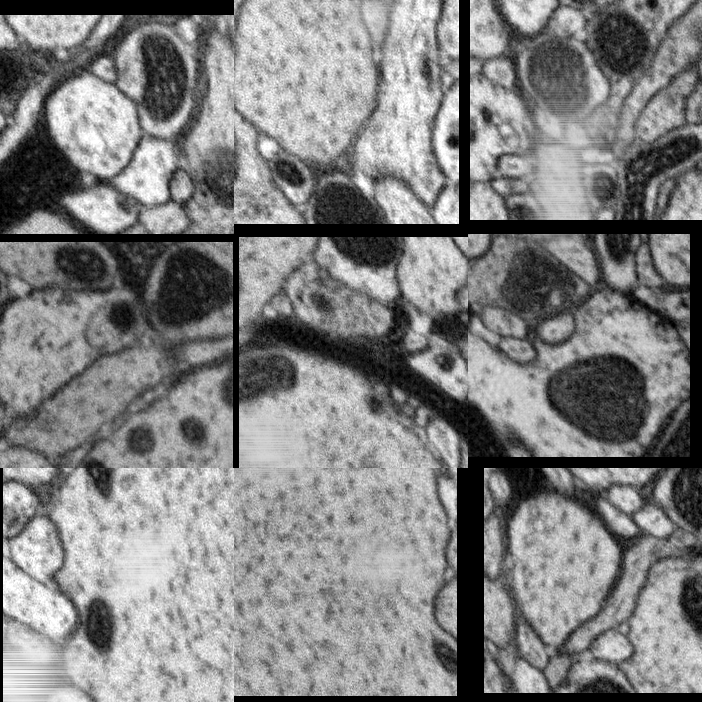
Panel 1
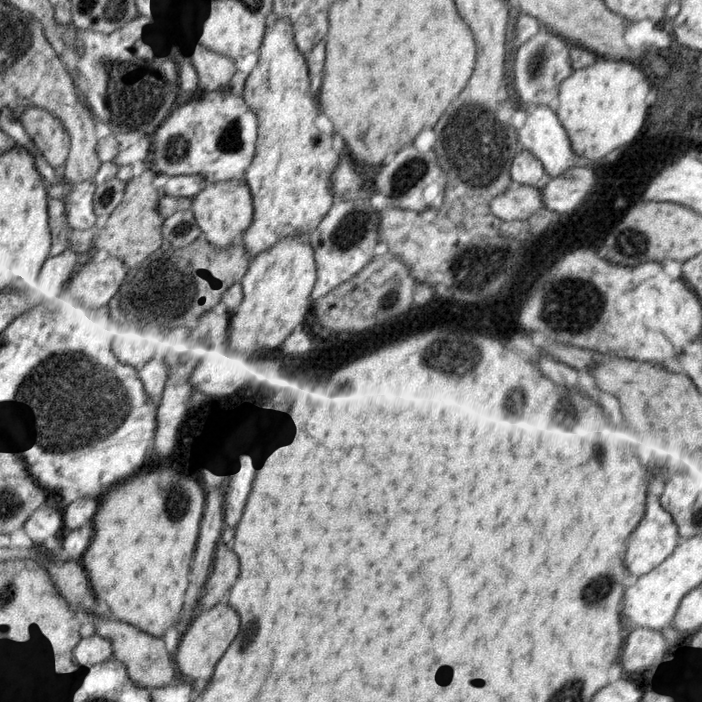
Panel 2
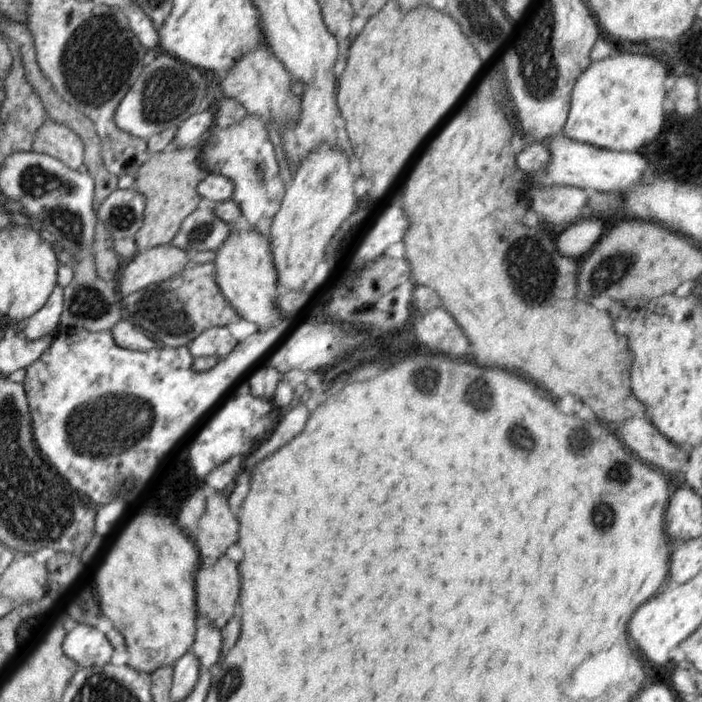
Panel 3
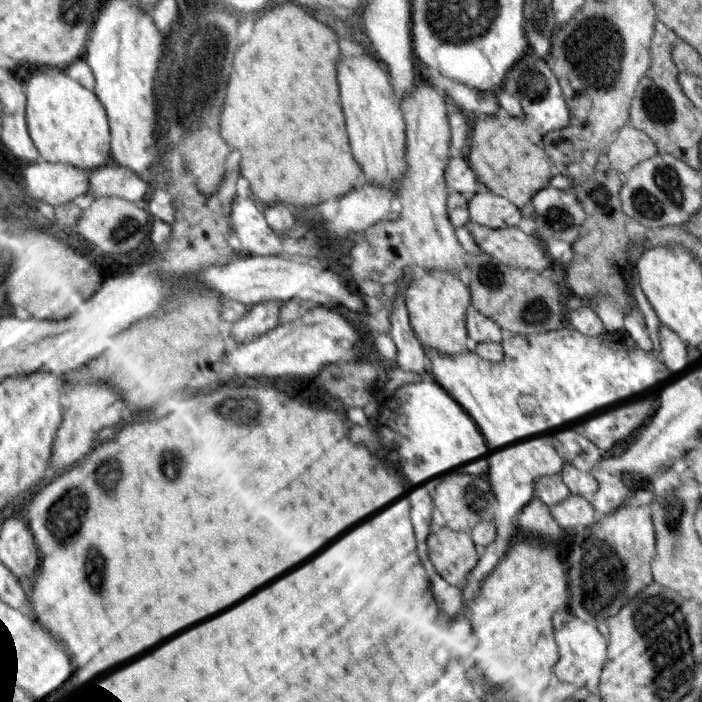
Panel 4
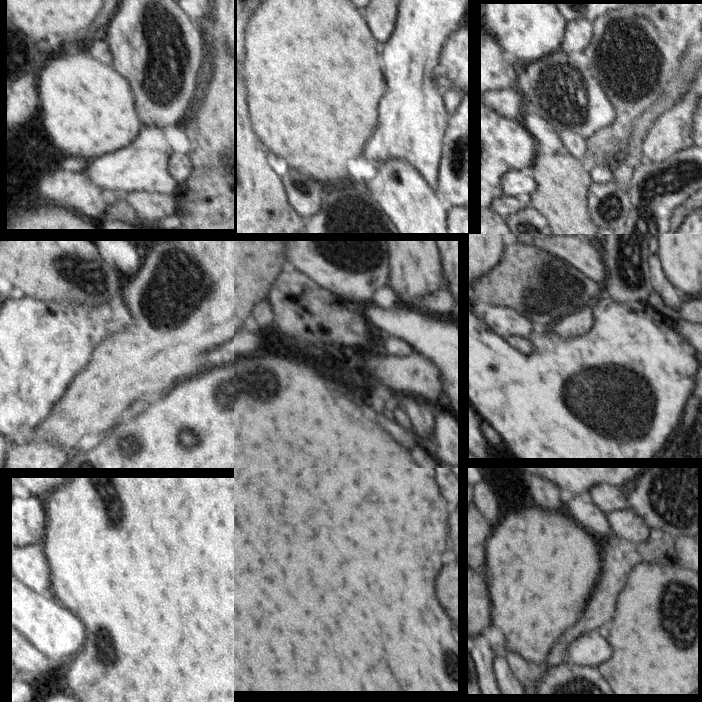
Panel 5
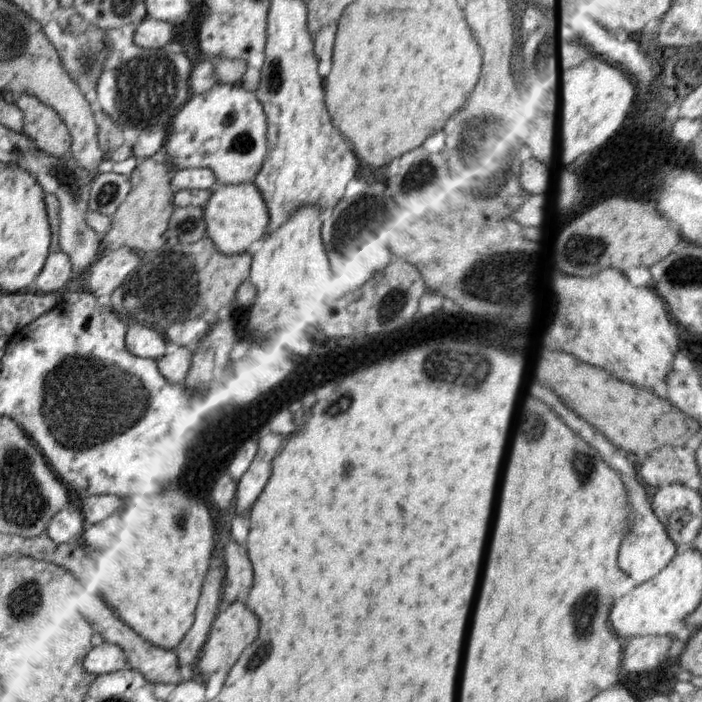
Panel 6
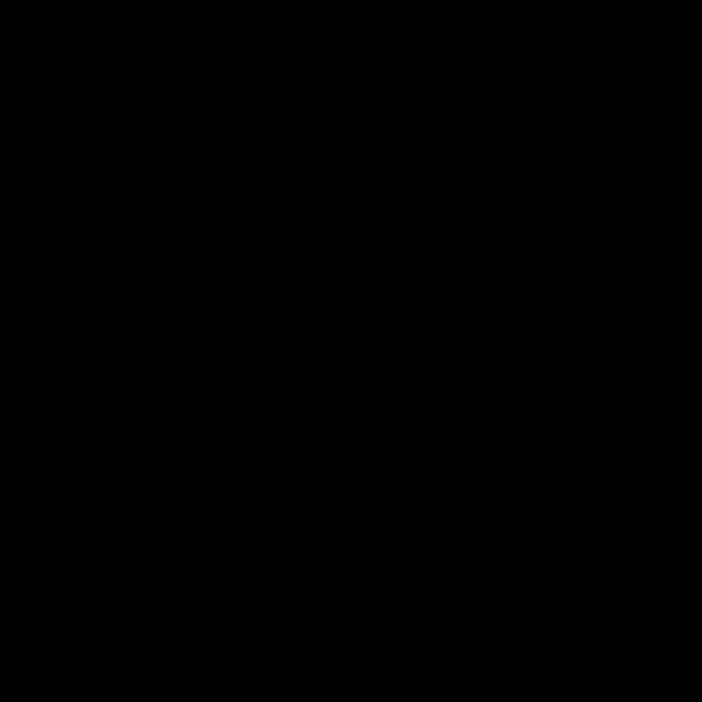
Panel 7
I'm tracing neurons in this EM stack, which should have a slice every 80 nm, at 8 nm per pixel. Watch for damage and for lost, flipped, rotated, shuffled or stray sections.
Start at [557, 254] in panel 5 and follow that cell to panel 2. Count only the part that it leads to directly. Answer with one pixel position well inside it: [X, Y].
[95, 282]

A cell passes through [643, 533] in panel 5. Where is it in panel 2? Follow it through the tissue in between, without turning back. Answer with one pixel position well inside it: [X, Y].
[46, 522]

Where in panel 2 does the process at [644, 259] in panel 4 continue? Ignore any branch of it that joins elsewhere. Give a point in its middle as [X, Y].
[2, 221]

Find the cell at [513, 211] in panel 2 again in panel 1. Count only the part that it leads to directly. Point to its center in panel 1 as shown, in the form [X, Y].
[173, 218]

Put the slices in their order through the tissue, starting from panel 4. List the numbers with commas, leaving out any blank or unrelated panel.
4, 3, 5, 1, 6, 2

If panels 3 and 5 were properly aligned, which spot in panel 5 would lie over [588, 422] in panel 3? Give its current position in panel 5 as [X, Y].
[107, 433]

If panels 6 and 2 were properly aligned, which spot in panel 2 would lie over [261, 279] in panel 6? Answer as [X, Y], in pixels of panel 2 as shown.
[252, 284]

